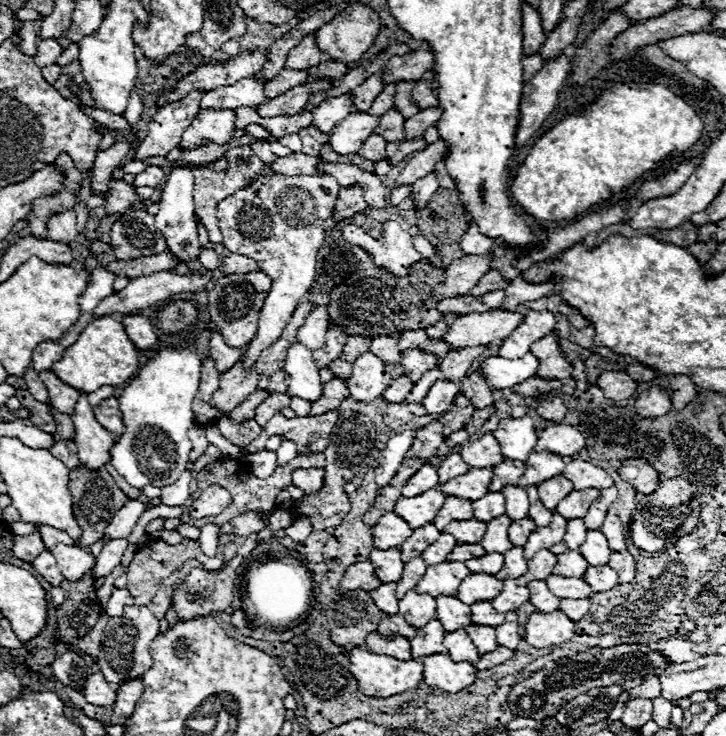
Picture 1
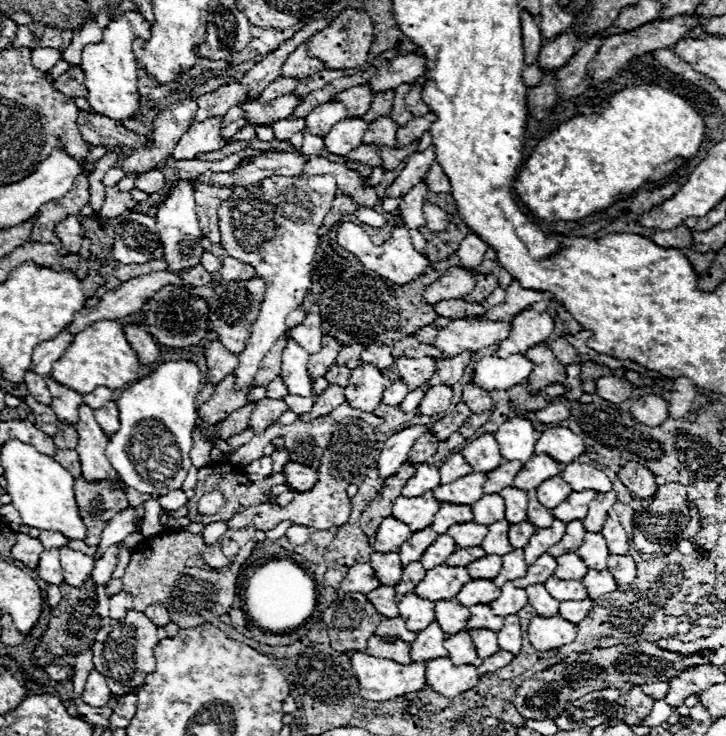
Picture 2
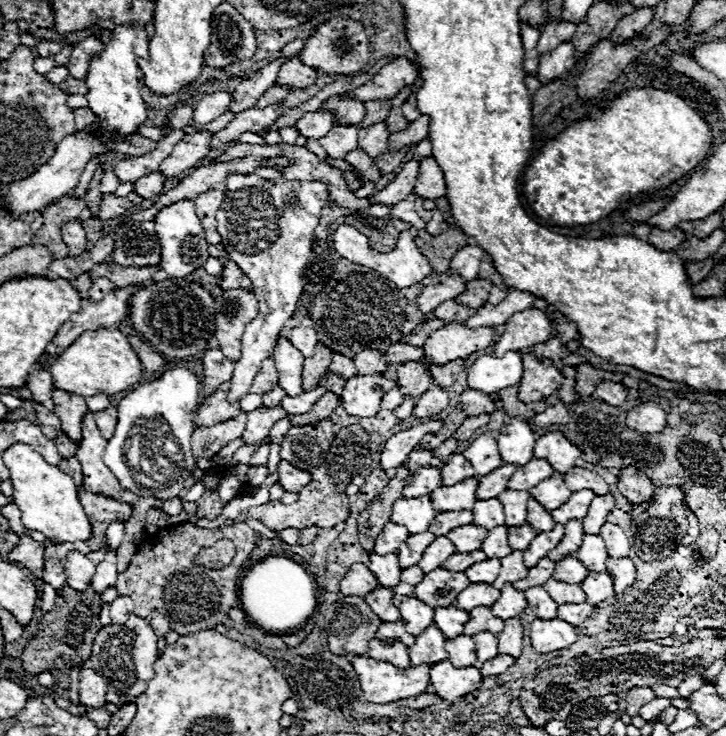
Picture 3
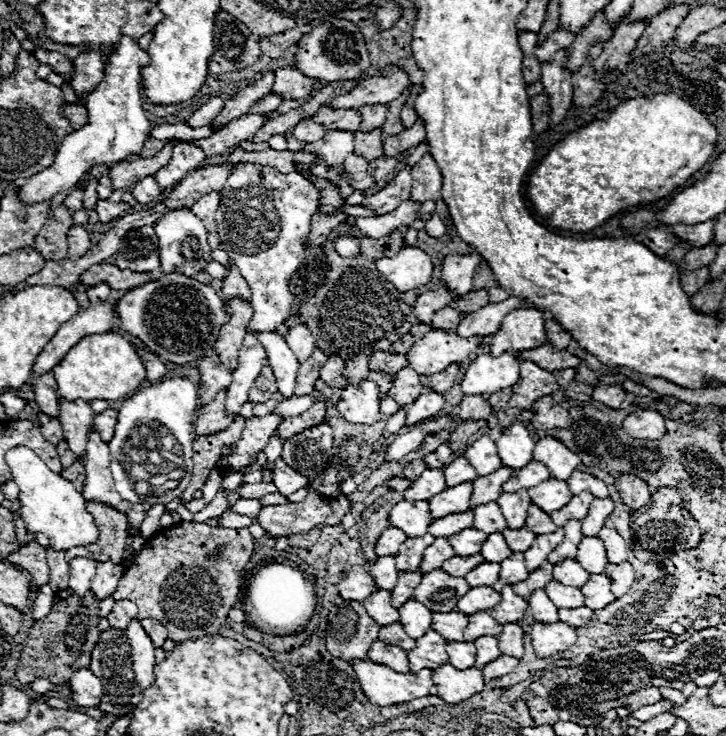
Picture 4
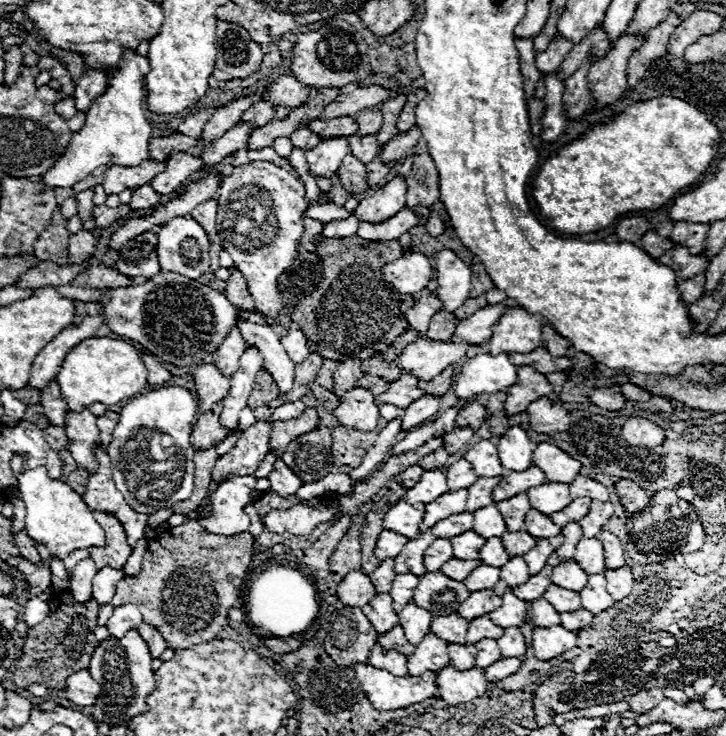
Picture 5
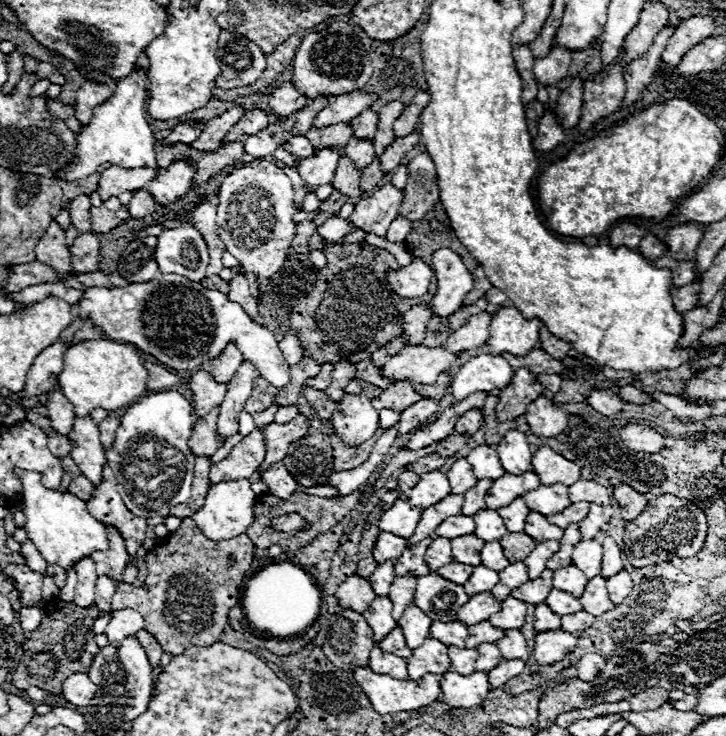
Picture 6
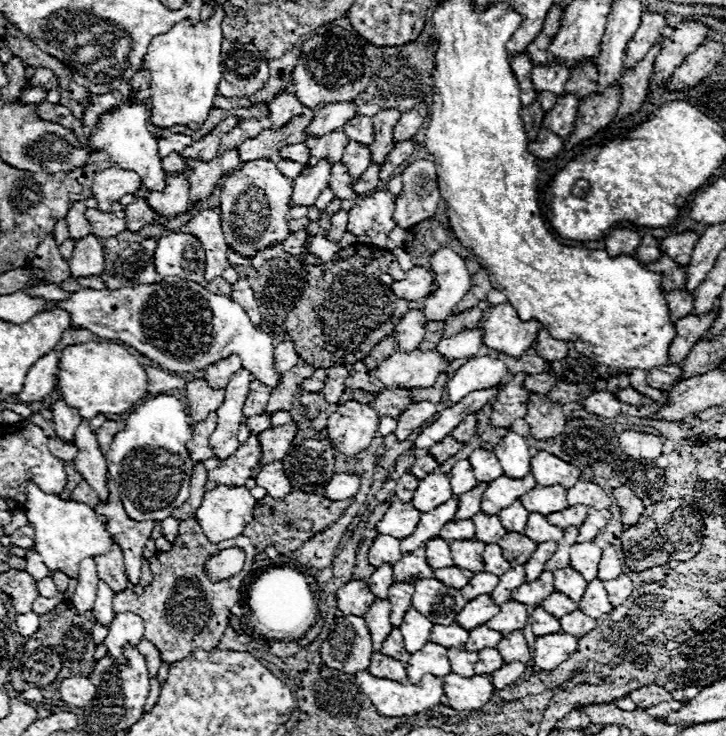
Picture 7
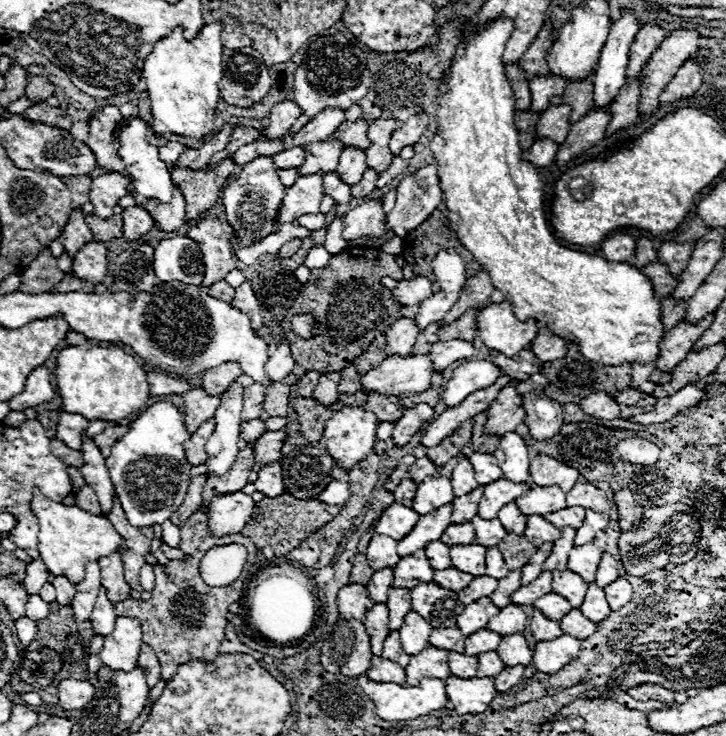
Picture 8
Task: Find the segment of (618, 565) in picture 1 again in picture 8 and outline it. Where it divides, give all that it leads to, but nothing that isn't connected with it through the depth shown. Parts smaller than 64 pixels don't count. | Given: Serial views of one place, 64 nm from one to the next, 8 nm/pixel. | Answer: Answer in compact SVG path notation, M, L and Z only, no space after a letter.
M618 578L604 588L606 600L612 610L618 610L632 598L632 584L626 578Z

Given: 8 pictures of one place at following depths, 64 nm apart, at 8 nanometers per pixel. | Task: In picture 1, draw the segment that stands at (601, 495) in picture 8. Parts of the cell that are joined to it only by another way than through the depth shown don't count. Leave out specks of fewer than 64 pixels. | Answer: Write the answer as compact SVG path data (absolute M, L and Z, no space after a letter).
M580 458L568 462L568 468L564 468L564 478L572 480L576 490L582 490L582 488L598 488L600 490L600 488L610 488L614 484L610 474L604 468L584 462Z

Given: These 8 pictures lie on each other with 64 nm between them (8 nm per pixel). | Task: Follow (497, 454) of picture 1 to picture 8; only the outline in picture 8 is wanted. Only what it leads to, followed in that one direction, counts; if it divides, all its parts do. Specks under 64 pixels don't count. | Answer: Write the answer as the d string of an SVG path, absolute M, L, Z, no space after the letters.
M474 452L468 460L472 460L472 468L476 472L476 480L480 484L490 484L502 478L498 460L494 458L494 454L484 454L484 452Z

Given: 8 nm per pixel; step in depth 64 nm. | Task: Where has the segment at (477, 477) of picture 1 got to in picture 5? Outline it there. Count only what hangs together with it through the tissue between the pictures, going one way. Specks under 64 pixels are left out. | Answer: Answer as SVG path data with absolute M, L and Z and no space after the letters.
M462 488L460 492L446 492L444 496L438 496L432 504L428 504L420 532L424 534L428 528L432 528L432 524L436 524L436 522L440 522L452 514L464 512L466 500L468 500L468 488Z

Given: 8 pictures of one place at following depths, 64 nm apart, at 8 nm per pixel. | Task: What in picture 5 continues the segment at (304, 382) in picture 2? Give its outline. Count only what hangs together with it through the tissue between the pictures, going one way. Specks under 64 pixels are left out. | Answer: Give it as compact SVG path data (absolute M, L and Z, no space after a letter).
M250 320L238 324L244 340L248 346L256 344L264 356L264 368L272 374L280 394L286 394L292 390L294 384L294 368L296 364L290 360L288 352L284 350L280 338L270 326L260 326Z

